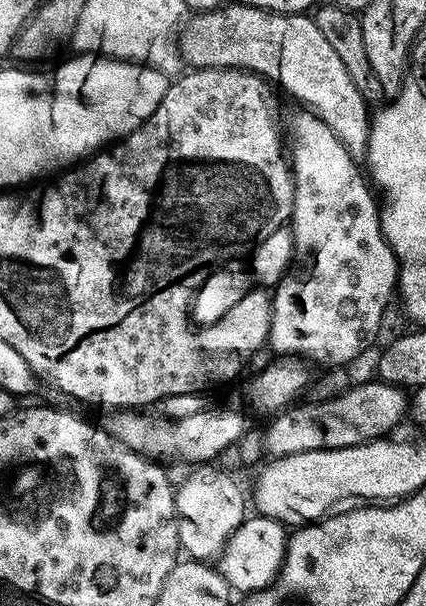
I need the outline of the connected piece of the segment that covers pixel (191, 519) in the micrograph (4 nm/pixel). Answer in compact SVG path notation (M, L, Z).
M212 462L196 464L185 481L176 488L180 546L192 560L215 561L225 551L229 537L247 516L245 495L230 472Z

